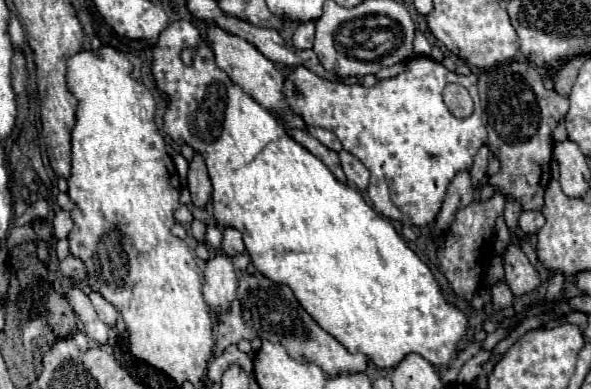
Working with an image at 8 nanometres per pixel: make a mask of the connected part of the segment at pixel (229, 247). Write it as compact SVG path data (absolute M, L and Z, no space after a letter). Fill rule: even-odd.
M225 228L221 250L223 250L223 254L227 254L227 256L243 254L243 252L245 252L245 244L243 244L241 232L237 232L237 230L233 230L233 228Z

